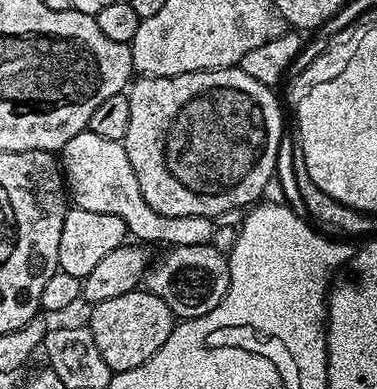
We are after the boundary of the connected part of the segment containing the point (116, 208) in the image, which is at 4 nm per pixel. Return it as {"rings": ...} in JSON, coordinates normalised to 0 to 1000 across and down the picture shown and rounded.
{"rings":[[[223,337],[196,350],[194,360],[178,362],[159,388],[159,419],[194,527],[223,542],[313,553],[340,581],[342,604],[358,620],[382,627],[435,622],[451,638],[549,632],[570,620],[565,612],[573,576],[565,563],[531,555],[430,555],[398,535],[398,524],[377,504],[326,368]]]}

